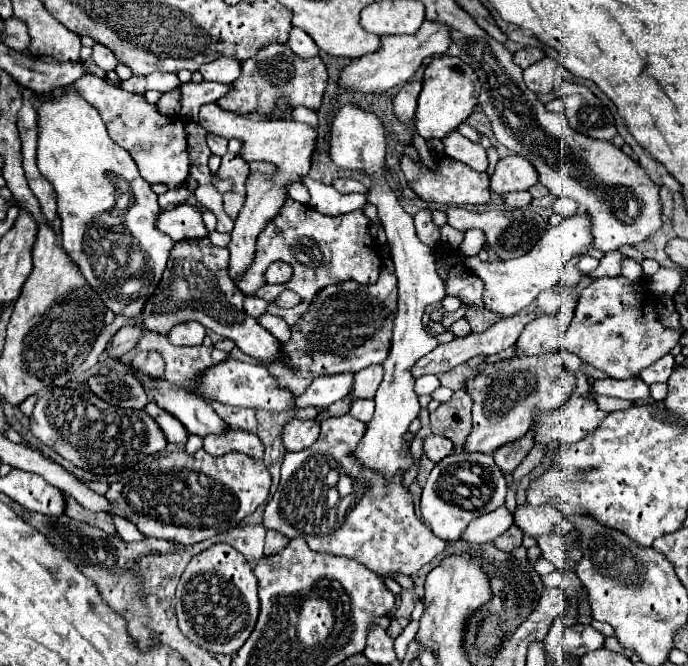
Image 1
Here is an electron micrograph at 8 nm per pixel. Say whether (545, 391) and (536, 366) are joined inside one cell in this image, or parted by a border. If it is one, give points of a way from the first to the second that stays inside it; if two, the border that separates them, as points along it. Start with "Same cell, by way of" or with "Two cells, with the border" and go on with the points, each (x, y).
Same cell, by way of (540, 379)

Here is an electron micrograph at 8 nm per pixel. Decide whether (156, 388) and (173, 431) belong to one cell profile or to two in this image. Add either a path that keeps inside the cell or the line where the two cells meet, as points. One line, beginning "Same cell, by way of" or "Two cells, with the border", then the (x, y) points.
Two cells, with the border (150, 399), (154, 400), (173, 418), (180, 421), (189, 434)

